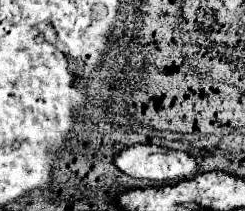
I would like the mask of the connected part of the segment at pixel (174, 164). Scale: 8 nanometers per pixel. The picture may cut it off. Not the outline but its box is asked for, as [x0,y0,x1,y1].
[114,145,200,183]

